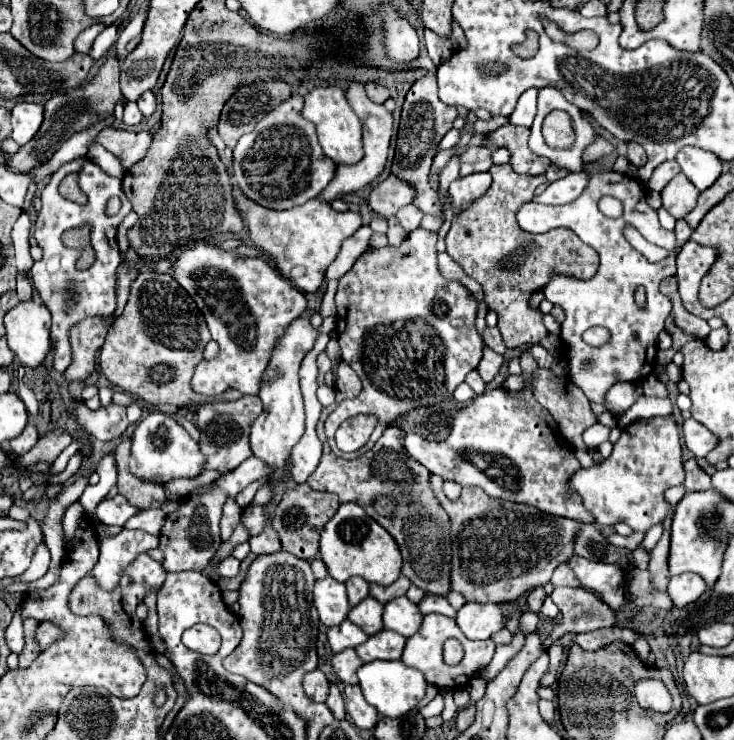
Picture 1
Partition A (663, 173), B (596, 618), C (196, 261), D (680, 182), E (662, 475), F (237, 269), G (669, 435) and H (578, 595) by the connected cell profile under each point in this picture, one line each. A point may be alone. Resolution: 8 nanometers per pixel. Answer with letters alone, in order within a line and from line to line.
A
B H
C F
D
E G

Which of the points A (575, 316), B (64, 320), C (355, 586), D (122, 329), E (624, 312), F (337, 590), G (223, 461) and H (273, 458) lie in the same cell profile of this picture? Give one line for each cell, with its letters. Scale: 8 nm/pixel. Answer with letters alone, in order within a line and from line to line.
A E
B
C
D
F
G
H

